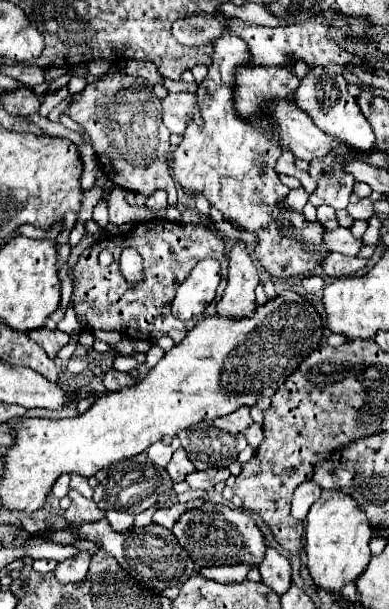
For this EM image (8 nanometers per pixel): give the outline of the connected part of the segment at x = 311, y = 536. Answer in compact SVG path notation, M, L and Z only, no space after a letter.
M322 491L322 497L310 507L304 531L306 569L314 585L322 591L338 593L344 585L356 581L356 577L370 563L372 555L368 541L372 537L372 527L368 527L364 511L360 511L348 495L340 495L340 491Z

